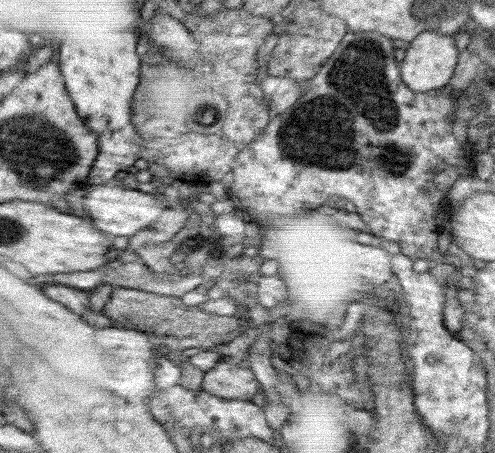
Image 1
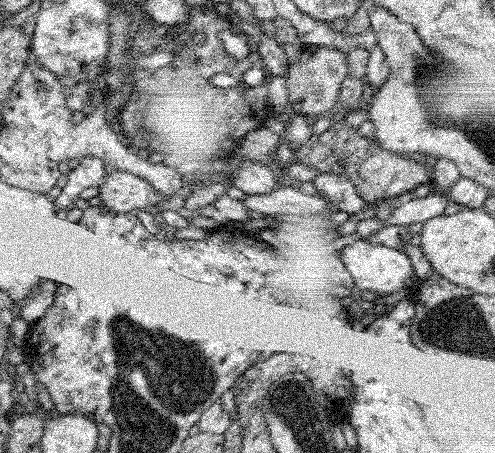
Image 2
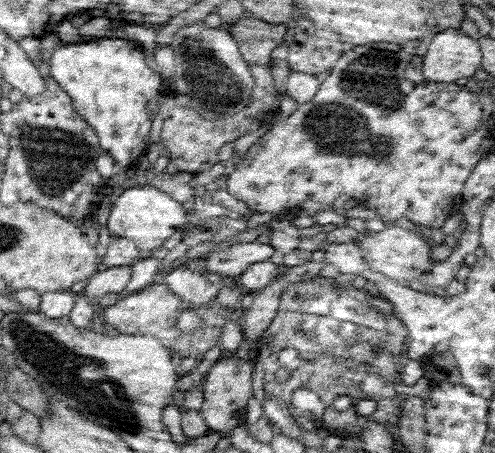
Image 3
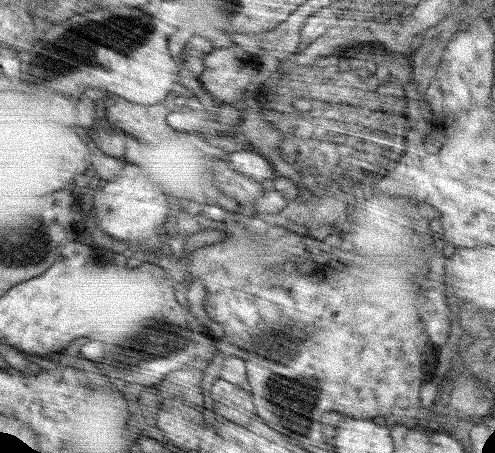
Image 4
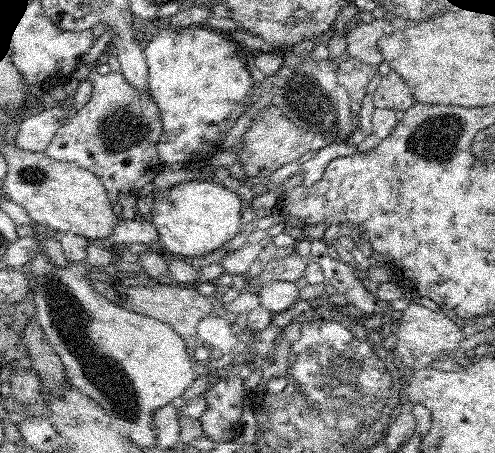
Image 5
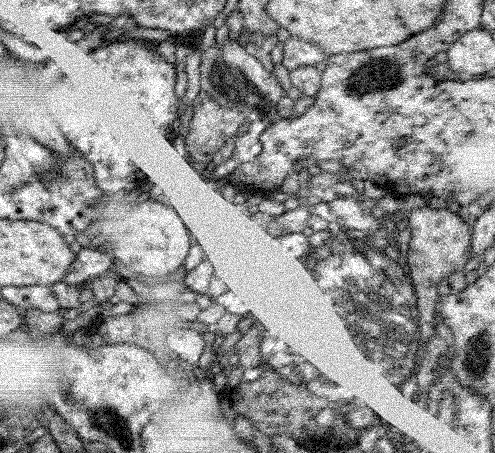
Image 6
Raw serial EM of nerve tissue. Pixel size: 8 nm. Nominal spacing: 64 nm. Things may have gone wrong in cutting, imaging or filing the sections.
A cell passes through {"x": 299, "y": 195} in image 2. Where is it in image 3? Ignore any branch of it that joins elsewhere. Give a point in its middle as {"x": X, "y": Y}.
{"x": 233, "y": 261}

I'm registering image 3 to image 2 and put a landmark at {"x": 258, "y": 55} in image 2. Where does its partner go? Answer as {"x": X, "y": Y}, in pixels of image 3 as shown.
{"x": 283, "y": 396}

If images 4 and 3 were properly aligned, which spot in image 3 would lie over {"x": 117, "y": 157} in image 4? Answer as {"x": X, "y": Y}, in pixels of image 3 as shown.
{"x": 123, "y": 266}

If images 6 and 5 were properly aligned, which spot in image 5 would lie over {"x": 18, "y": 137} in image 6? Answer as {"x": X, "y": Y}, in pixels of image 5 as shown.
{"x": 112, "y": 81}

